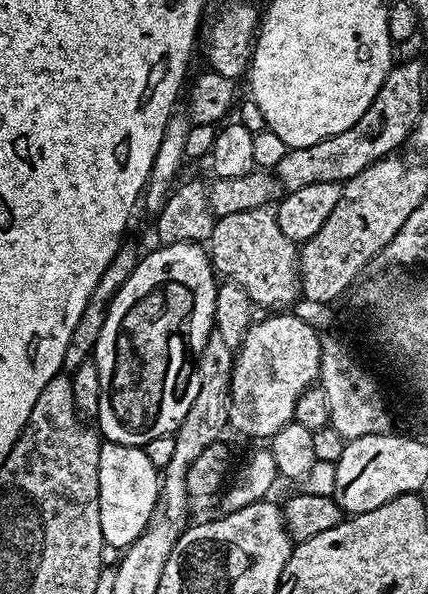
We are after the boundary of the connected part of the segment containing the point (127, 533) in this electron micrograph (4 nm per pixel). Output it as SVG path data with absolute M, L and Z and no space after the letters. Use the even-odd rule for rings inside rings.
M101 443L100 465L98 466L100 521L102 522L102 538L107 547L117 550L129 548L140 537L142 530L146 530L150 522L150 514L154 514L154 506L160 497L161 479L161 473L147 456L143 447L134 444Z

